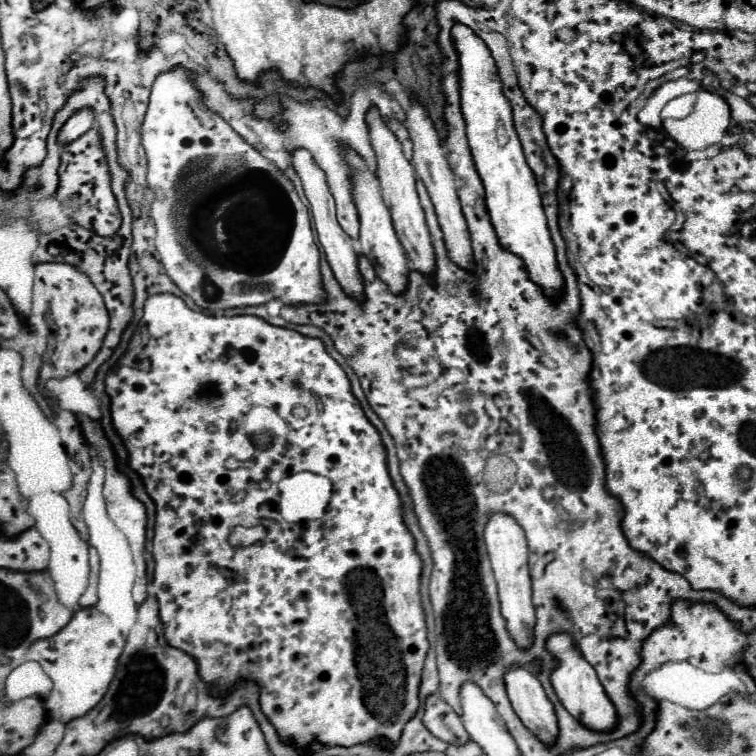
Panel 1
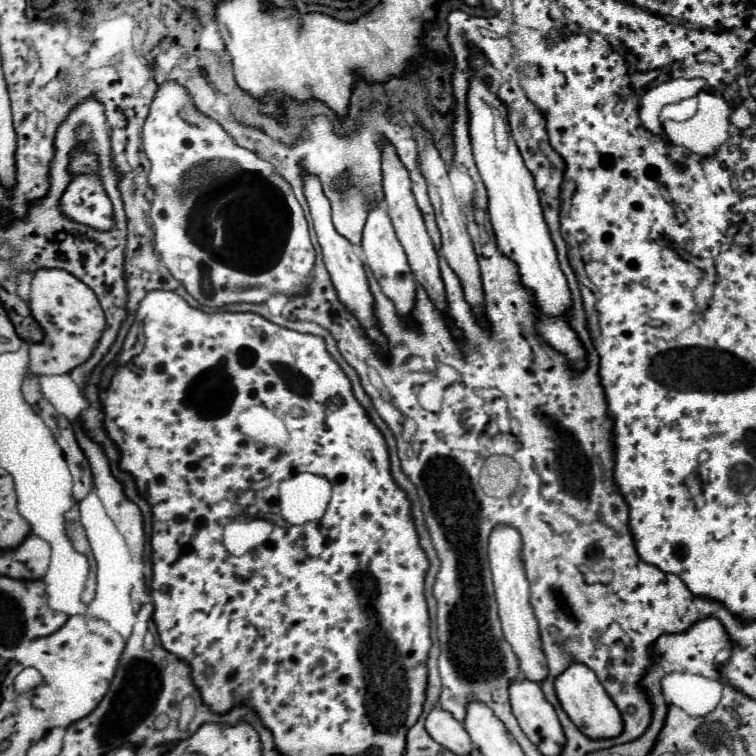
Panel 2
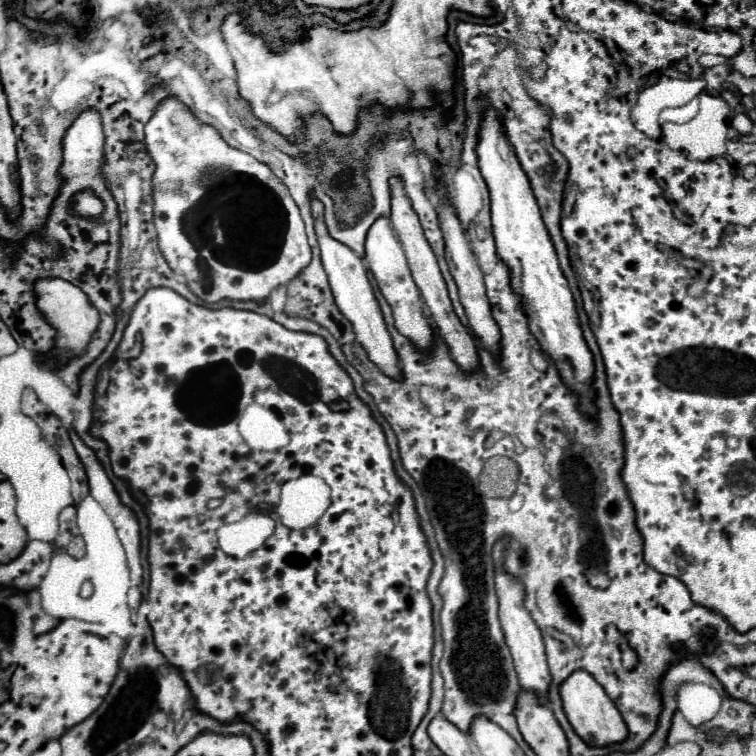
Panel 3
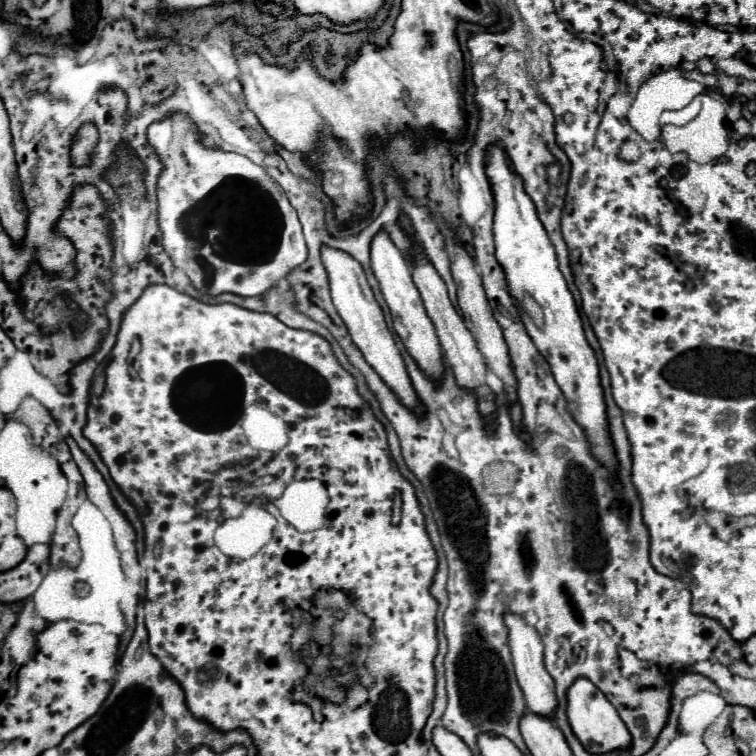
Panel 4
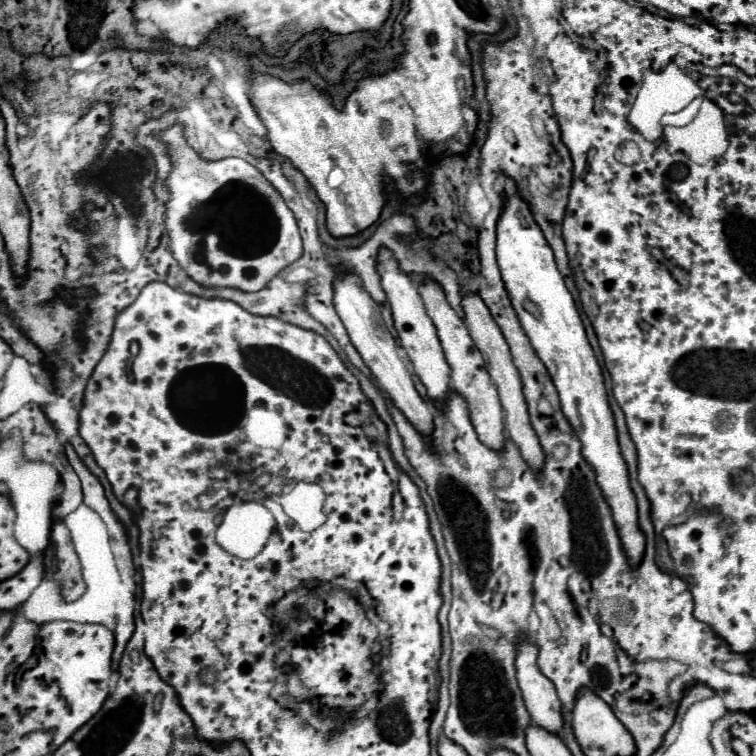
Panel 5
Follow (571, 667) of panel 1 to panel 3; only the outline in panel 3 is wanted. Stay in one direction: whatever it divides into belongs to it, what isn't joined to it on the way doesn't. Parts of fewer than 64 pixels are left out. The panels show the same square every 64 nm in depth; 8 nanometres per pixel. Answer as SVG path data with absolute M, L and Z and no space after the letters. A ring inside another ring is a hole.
M576 670L572 672L562 684L560 684L560 698L564 704L564 712L574 726L576 734L590 746L606 746L614 742L622 742L628 736L628 728L614 706L614 702L608 698L604 688L594 680L592 674L586 670Z

